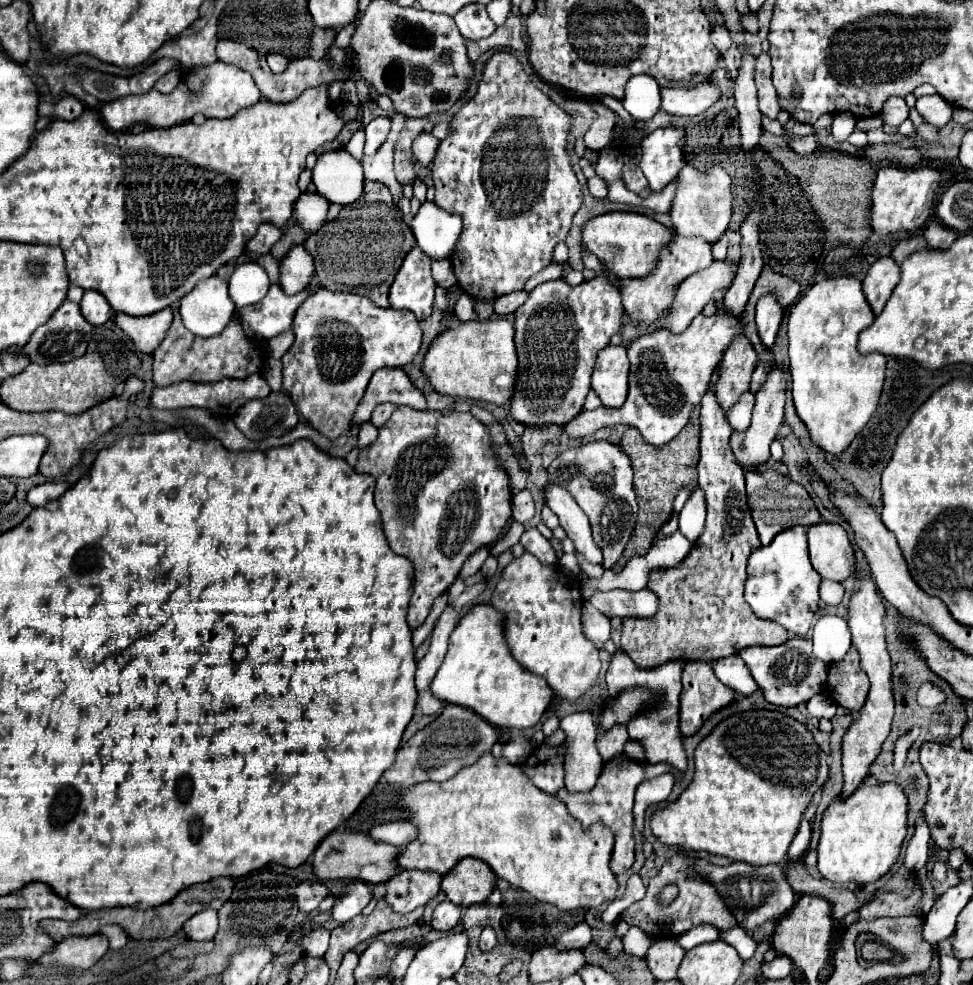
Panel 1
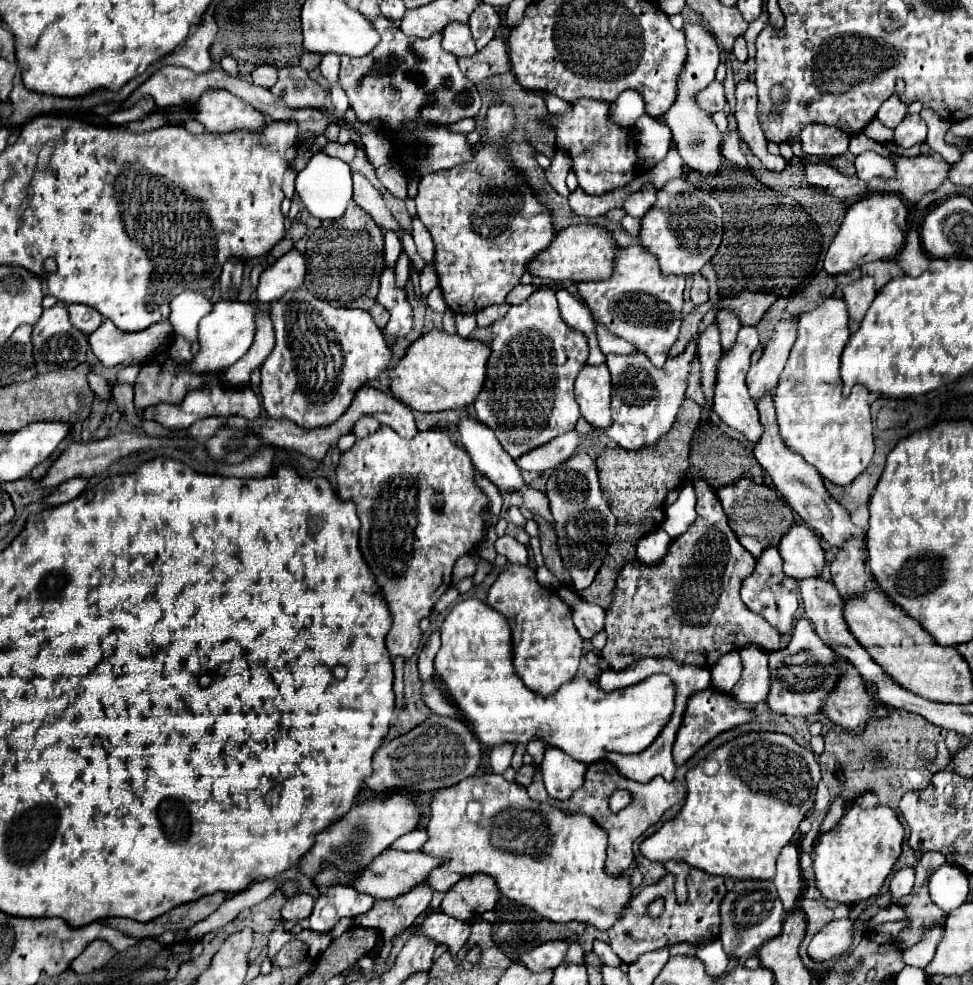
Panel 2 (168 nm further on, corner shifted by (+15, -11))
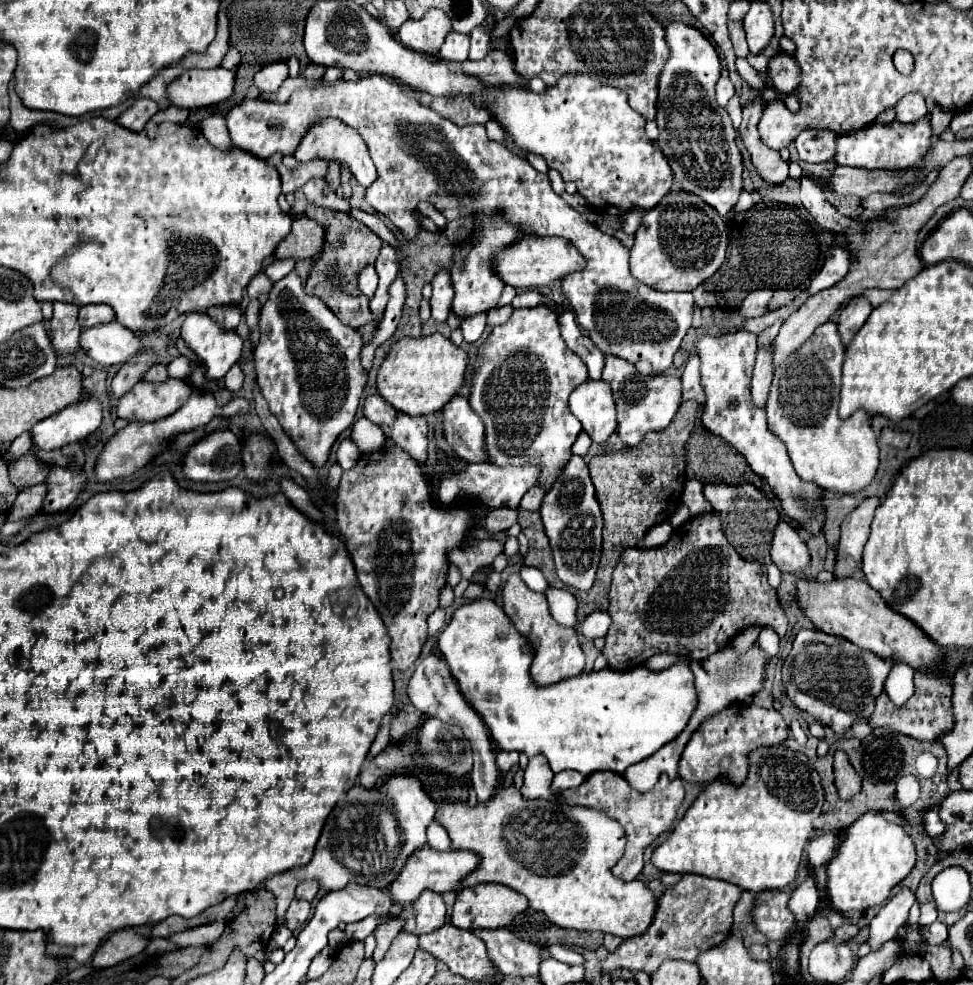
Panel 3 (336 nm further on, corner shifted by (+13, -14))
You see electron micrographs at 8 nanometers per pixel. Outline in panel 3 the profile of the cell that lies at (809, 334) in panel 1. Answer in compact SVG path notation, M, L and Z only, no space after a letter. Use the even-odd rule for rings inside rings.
M829 320L815 330L815 334L795 352L793 358L787 358L779 368L775 368L771 394L767 400L767 424L785 444L787 454L799 478L803 478L805 482L813 482L829 492L851 494L863 490L873 480L879 466L879 448L873 428L869 424L869 414L865 410L857 410L847 420L839 418L837 414L843 358L845 358L845 346L839 338L837 324Z

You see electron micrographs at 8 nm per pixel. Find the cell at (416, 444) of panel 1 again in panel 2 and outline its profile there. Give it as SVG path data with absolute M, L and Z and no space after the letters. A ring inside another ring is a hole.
M381 425L377 433L357 439L353 449L341 455L337 467L337 495L341 501L353 501L357 507L361 521L359 549L393 617L385 637L387 651L391 657L411 659L421 643L419 621L431 613L437 599L451 587L455 561L483 539L481 515L487 505L487 495L475 481L471 459L463 447L451 443L443 431L419 431L413 439L401 439L391 427Z

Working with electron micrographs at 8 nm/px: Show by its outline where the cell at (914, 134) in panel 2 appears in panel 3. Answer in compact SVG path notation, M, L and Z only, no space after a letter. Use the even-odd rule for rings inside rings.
M921 118L911 124L891 122L887 126L873 124L865 130L857 130L851 134L843 134L837 138L837 154L835 162L839 166L857 166L857 168L889 168L889 170L905 170L921 164L923 154L929 150L931 142L931 124L929 118Z

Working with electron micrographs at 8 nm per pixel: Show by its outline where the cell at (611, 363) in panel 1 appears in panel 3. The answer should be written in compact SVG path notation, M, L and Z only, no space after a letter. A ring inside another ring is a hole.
M587 380L579 384L571 392L569 408L597 444L603 444L617 428L615 400L605 380Z

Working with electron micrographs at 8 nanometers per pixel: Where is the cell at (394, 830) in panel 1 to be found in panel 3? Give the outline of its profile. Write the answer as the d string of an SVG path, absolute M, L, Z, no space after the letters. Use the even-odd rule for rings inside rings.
M437 822L429 824L429 828L427 828L427 846L433 848L433 850L449 850L449 844L451 844L451 840L449 840L447 832L443 830L443 826L437 824Z

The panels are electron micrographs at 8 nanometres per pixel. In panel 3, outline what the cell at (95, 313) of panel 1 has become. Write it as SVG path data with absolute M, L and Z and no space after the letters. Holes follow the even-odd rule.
M89 304L79 310L79 326L81 328L107 324L111 320L115 320L115 314L113 314L111 306L107 306L107 304Z

